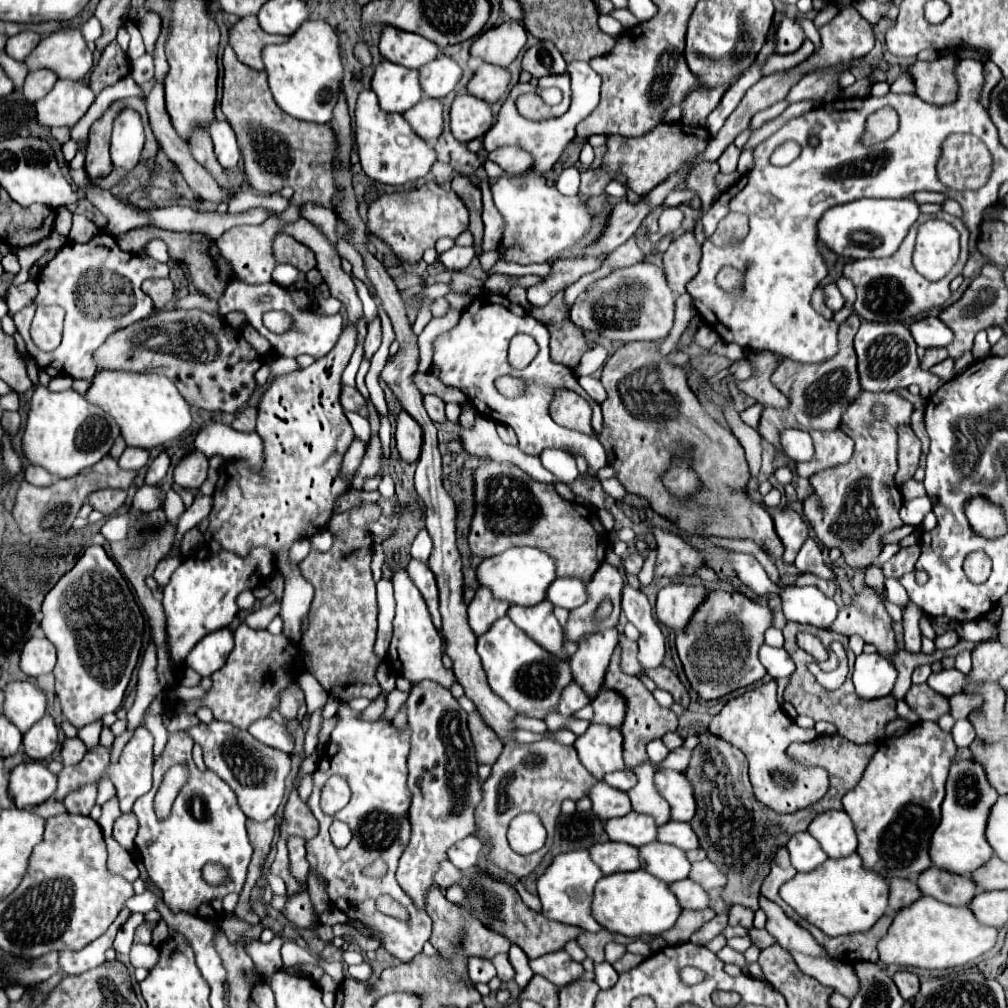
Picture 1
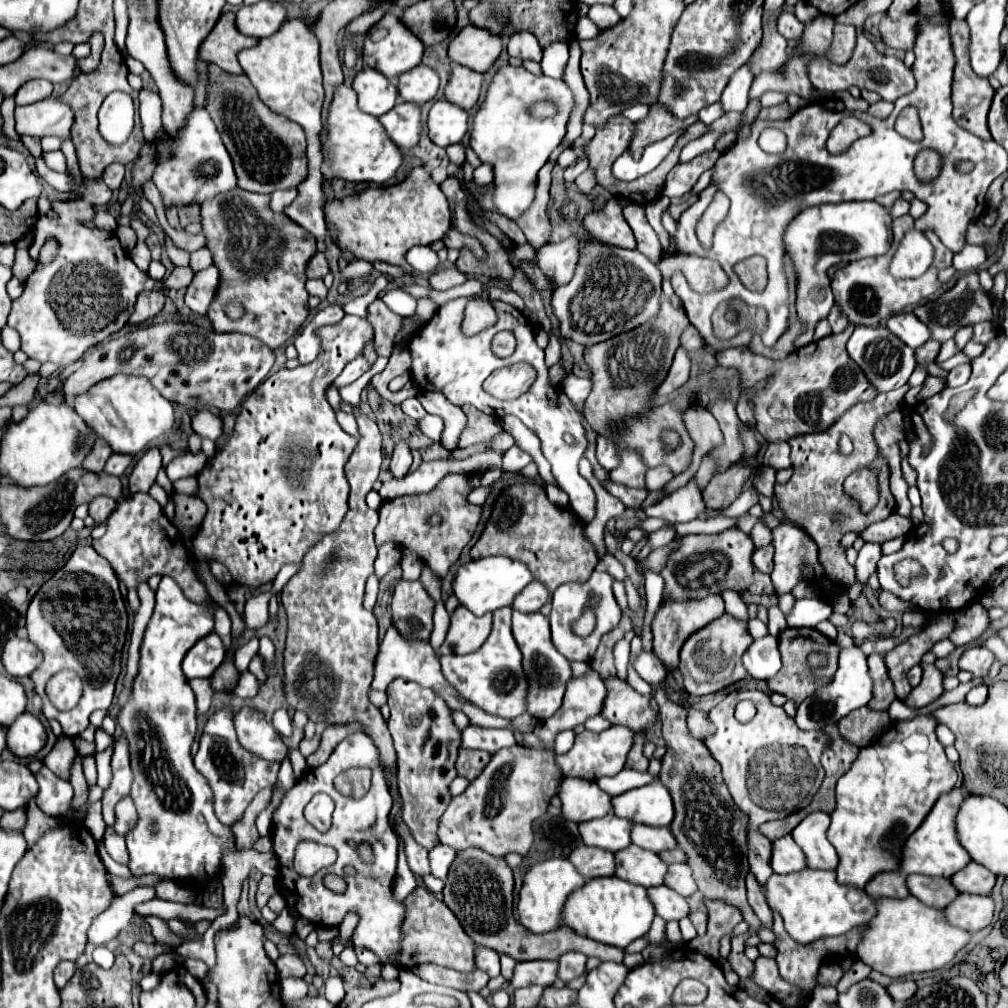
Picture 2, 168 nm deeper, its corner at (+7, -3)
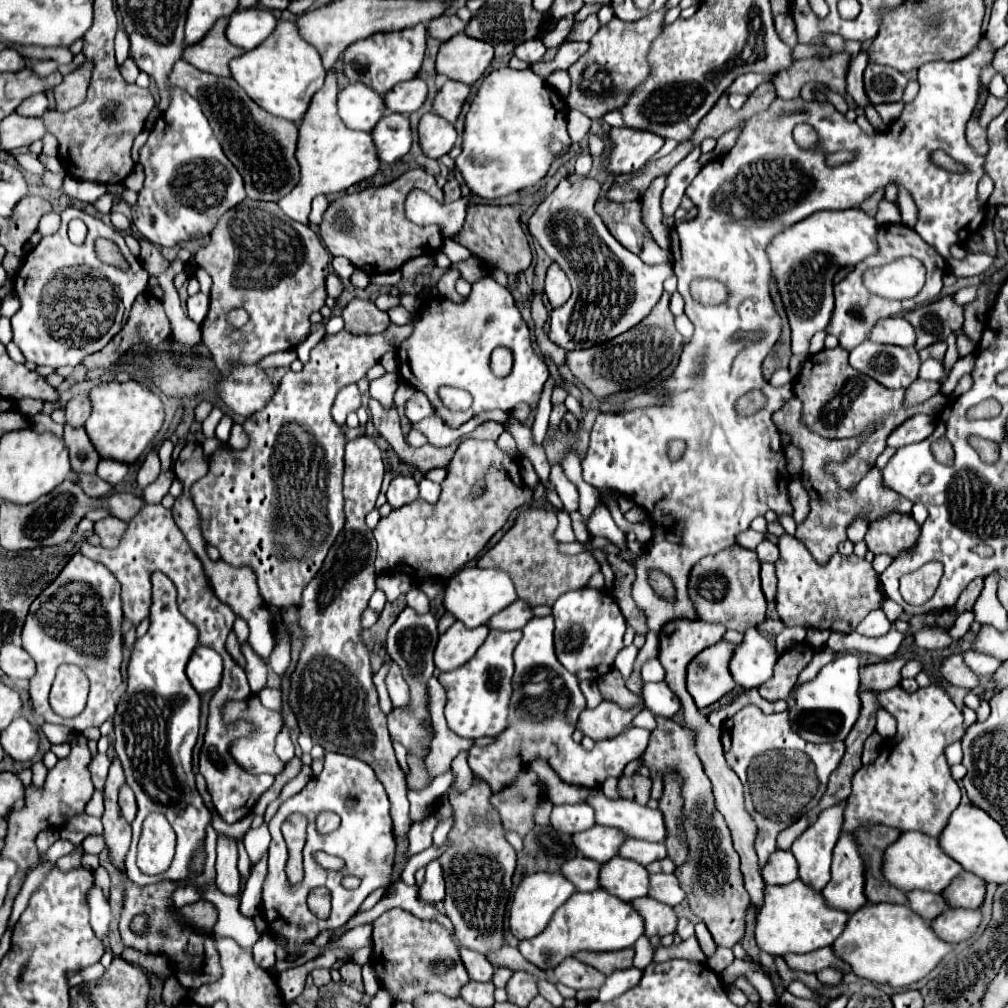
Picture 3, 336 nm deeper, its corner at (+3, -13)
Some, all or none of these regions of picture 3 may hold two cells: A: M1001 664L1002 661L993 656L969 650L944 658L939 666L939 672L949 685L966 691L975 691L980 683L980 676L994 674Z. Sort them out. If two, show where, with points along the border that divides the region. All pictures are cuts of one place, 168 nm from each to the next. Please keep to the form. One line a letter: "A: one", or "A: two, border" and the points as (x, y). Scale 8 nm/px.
A: two, border (962, 654), (962, 660), (979, 677)

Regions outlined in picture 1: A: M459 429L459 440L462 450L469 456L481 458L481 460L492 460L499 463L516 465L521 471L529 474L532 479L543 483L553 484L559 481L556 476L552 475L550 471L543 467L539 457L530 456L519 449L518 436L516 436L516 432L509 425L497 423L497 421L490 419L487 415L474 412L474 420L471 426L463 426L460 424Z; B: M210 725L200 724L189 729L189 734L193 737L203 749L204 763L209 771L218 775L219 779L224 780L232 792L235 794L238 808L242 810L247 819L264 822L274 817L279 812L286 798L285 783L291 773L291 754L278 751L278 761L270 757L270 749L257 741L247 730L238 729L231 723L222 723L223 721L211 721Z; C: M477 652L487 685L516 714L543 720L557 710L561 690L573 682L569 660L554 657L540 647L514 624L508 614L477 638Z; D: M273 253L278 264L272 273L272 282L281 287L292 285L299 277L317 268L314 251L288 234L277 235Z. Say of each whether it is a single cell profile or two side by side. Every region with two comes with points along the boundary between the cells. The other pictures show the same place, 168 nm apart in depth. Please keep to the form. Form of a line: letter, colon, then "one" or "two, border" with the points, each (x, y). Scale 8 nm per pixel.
A: two, border (497, 423), (496, 432), (498, 435), (507, 444), (518, 446)
B: one
C: one
D: two, border (278, 263), (289, 263), (302, 275)

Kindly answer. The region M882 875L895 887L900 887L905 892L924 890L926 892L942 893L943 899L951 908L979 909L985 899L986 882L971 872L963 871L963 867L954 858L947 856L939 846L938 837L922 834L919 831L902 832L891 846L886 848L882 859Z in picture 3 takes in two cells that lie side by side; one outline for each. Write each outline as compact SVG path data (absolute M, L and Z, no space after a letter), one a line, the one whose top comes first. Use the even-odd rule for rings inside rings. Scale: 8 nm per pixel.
M919 831L902 832L896 842L886 848L882 859L882 875L891 885L900 887L905 892L924 890L942 893L962 871L963 867L941 850L938 837Z
M962 871L953 878L942 892L943 899L951 908L979 909L985 899L986 882L971 872Z

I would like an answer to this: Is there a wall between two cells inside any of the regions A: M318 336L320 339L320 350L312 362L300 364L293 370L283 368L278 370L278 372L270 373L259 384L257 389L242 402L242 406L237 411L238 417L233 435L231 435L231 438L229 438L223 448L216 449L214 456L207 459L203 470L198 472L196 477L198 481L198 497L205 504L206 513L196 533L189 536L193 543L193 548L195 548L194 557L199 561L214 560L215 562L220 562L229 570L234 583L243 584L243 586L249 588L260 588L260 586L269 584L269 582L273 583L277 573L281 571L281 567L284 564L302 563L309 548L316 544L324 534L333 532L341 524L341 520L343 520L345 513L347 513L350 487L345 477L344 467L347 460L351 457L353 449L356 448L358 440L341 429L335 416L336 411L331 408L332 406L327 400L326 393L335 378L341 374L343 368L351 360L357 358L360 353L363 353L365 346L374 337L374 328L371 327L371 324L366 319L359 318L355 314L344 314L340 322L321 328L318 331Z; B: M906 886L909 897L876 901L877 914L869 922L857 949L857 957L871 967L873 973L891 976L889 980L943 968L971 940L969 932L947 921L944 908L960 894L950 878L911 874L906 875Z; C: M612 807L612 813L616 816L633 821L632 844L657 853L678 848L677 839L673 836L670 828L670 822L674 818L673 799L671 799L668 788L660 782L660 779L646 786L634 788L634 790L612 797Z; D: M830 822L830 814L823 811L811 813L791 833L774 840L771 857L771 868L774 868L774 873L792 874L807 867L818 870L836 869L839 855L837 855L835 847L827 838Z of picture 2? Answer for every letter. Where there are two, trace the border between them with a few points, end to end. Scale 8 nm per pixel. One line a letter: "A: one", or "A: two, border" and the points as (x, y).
A: one
B: two, border (910, 895), (914, 895), (926, 905), (943, 909)
C: two, border (634, 823), (640, 822), (648, 825), (669, 826)
D: two, border (791, 833), (790, 835), (806, 858), (807, 866)

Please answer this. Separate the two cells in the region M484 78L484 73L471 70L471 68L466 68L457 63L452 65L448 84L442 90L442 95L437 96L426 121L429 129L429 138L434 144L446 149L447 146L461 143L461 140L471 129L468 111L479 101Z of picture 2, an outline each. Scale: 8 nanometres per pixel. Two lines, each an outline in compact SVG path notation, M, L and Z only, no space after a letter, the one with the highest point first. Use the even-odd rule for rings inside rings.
M454 63L442 95L449 102L469 111L479 101L484 78L484 73Z
M443 95L437 96L428 116L430 140L445 149L461 143L471 129L468 110L449 102Z

